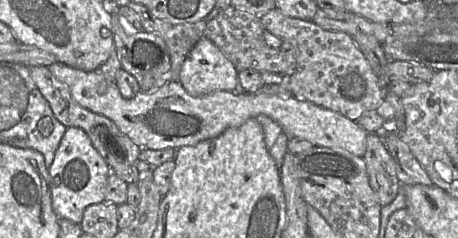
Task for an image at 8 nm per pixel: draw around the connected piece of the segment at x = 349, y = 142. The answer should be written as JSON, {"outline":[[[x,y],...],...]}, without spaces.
{"outline":[[[54,63],[48,66],[48,69],[59,81],[68,87],[72,98],[80,106],[112,120],[120,131],[141,149],[162,150],[172,148],[177,150],[182,146],[194,146],[201,141],[219,136],[228,128],[239,127],[248,119],[256,118],[263,114],[277,122],[282,127],[282,132],[289,138],[302,138],[308,140],[314,146],[342,148],[359,157],[363,157],[366,152],[368,133],[356,121],[306,100],[294,97],[282,98],[278,95],[267,93],[248,94],[243,91],[216,91],[194,97],[176,81],[169,81],[152,92],[139,91],[133,98],[126,99],[121,95],[116,80],[112,81],[99,70],[86,72],[61,63]]]}

